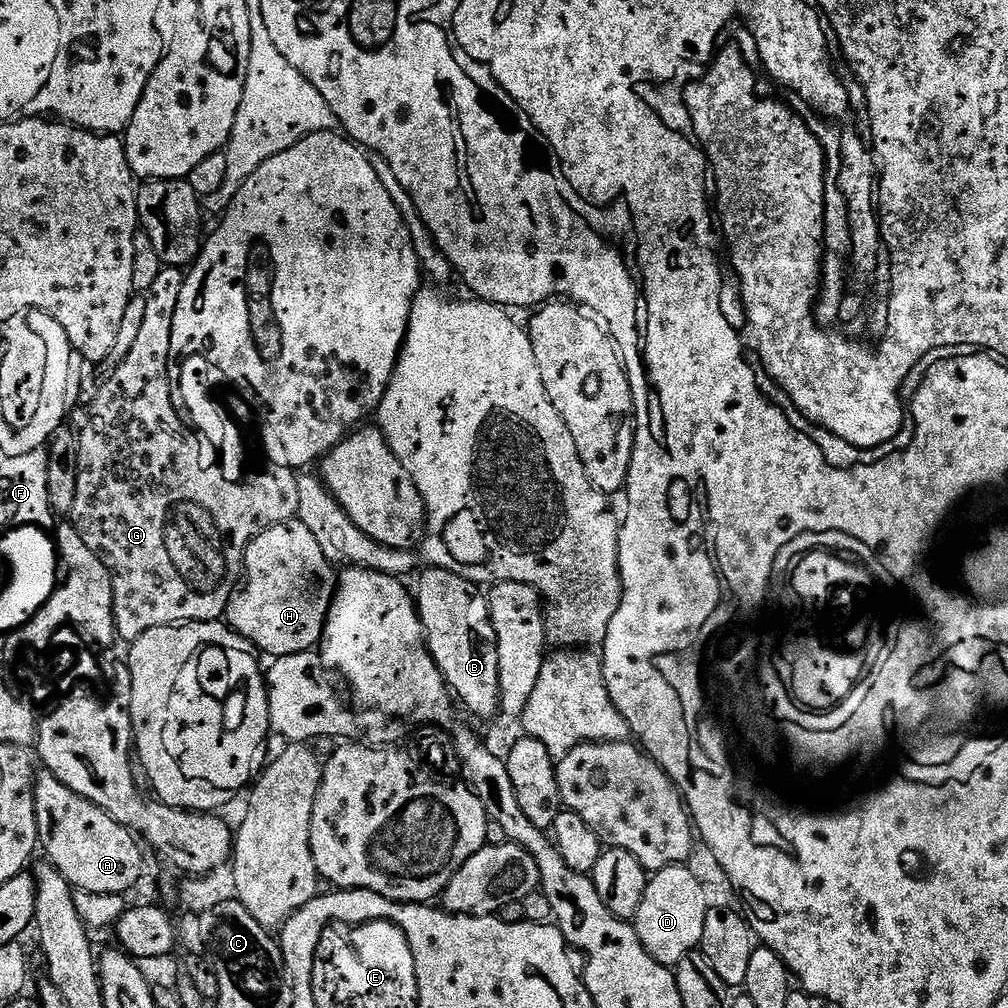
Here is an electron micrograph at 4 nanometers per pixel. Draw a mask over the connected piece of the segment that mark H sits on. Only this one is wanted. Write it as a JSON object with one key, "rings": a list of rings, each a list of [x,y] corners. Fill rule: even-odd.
{"rings":[[[299,518],[287,520],[285,524],[275,524],[252,537],[242,553],[242,568],[243,564],[244,577],[241,580],[239,577],[228,603],[228,627],[247,640],[253,649],[269,652],[272,658],[313,651],[320,643],[330,600],[326,592],[324,596],[324,580],[320,577],[326,561],[310,530],[306,530]]]}

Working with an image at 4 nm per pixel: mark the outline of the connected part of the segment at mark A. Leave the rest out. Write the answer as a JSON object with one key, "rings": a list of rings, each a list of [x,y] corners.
{"rings":[[[47,770],[36,773],[36,789],[34,790],[34,814],[38,822],[38,844],[45,852],[47,863],[52,864],[61,872],[73,889],[94,894],[110,894],[119,897],[136,885],[145,871],[144,856],[140,853],[137,837],[123,828],[110,814],[106,814],[98,806],[94,806],[86,798],[74,794],[70,786],[58,782],[54,774]]]}

